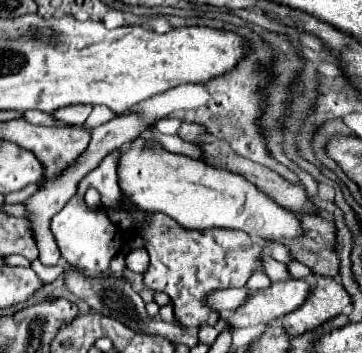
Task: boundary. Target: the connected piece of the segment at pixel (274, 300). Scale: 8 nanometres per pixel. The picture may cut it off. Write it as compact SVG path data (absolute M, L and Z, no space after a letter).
M304 279L274 281L270 287L260 291L248 291L248 299L232 315L222 317L230 329L248 325L260 325L268 321L280 321L292 309L298 309L310 293L310 285Z

